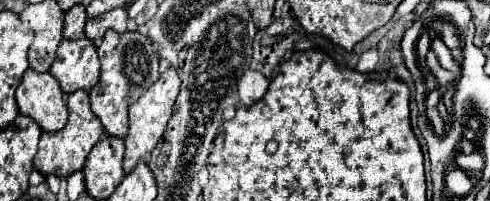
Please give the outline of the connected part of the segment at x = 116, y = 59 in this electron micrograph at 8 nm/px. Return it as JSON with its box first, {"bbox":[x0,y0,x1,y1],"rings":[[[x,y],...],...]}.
{"bbox":[90,30,160,138],"rings":[[[110,30],[104,34],[104,40],[98,48],[100,58],[100,80],[90,90],[90,106],[96,118],[102,122],[106,134],[124,138],[128,134],[128,108],[134,104],[160,76],[158,72],[158,52],[154,50],[150,38],[140,32],[118,34]]]}

